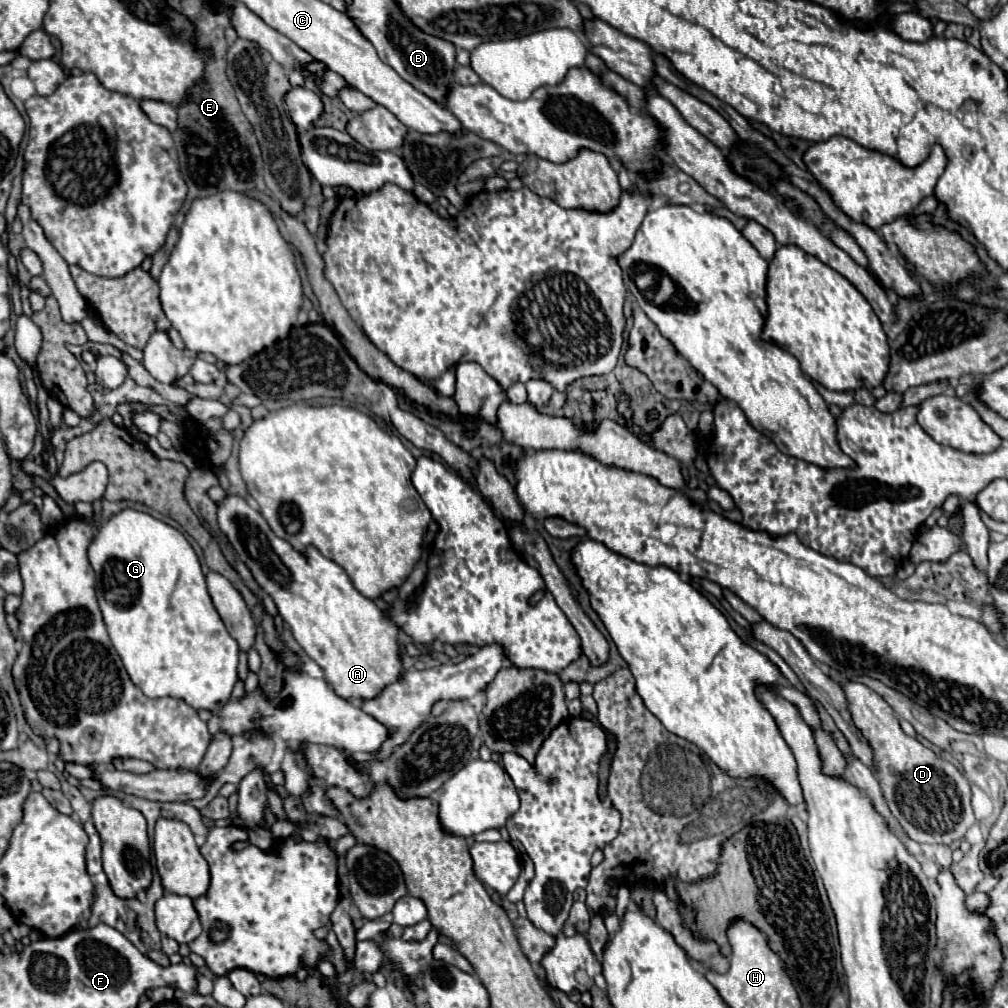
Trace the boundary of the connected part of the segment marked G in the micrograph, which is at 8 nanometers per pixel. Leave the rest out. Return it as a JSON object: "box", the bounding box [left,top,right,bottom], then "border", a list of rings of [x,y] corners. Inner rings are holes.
{"box":[89,509,239,711],"border":[[[123,509],[121,513],[113,515],[107,523],[103,523],[99,529],[97,529],[97,535],[89,547],[89,561],[91,561],[91,567],[95,571],[95,577],[97,577],[97,599],[99,599],[99,607],[101,607],[101,613],[103,613],[103,621],[107,625],[107,633],[111,637],[111,643],[115,647],[115,651],[119,653],[131,681],[151,699],[155,697],[177,697],[177,699],[183,699],[187,705],[191,705],[193,709],[209,709],[209,711],[217,711],[219,707],[223,707],[229,699],[231,699],[231,691],[233,691],[233,685],[237,683],[237,655],[239,655],[239,645],[237,641],[227,633],[219,613],[215,611],[213,603],[211,603],[211,597],[207,593],[207,585],[205,585],[205,575],[201,571],[201,565],[199,565],[199,559],[197,559],[197,553],[193,551],[193,547],[189,545],[189,541],[185,539],[185,535],[181,531],[177,531],[175,527],[147,515],[147,513],[141,513],[141,511],[133,511],[133,509]]]}

